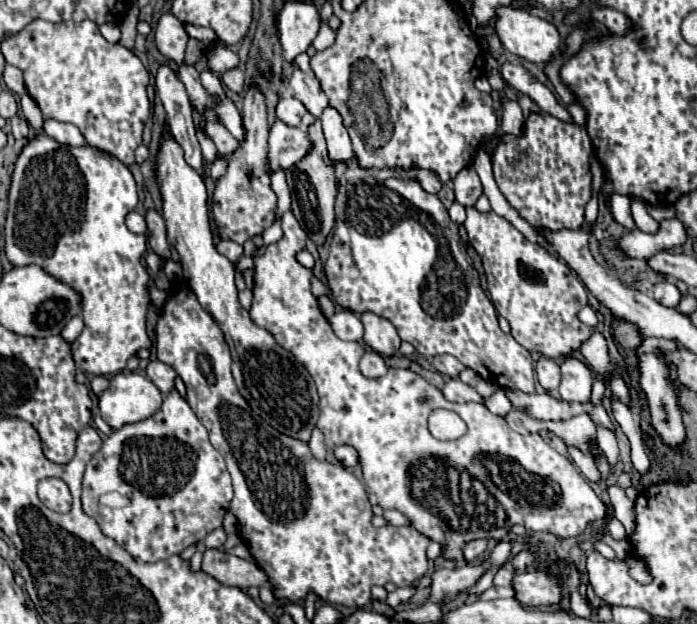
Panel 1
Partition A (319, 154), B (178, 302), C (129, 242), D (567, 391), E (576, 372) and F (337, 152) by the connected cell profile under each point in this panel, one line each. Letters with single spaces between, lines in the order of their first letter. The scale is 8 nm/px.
A
B
C
D E
F

